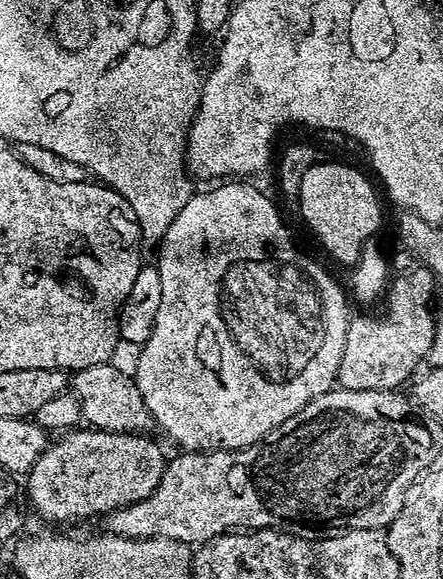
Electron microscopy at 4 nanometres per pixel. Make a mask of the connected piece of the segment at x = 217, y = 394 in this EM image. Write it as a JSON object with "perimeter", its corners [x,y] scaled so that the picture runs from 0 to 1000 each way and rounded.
{"perimeter":[[[510,311],[483,318],[458,335],[431,333],[424,352],[406,359],[406,373],[388,380],[379,401],[354,427],[352,458],[361,470],[361,491],[370,491],[370,511],[361,511],[361,539],[352,539],[352,560],[330,596],[309,606],[312,634],[298,639],[302,661],[312,665],[316,684],[339,717],[348,720],[350,737],[368,743],[388,762],[420,781],[463,781],[467,777],[549,777],[589,760],[614,739],[641,732],[650,718],[668,718],[686,698],[713,684],[736,679],[756,665],[767,622],[777,608],[781,579],[781,518],[786,508],[772,494],[725,459],[707,453],[677,427],[664,420],[659,406],[646,399],[623,358],[609,351],[600,335],[589,335],[555,311]]]}

